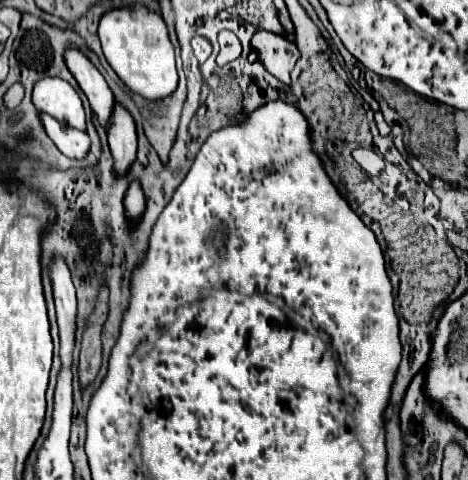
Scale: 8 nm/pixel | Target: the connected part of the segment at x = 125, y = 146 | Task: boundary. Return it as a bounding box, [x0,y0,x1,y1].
[109,104,137,176]

